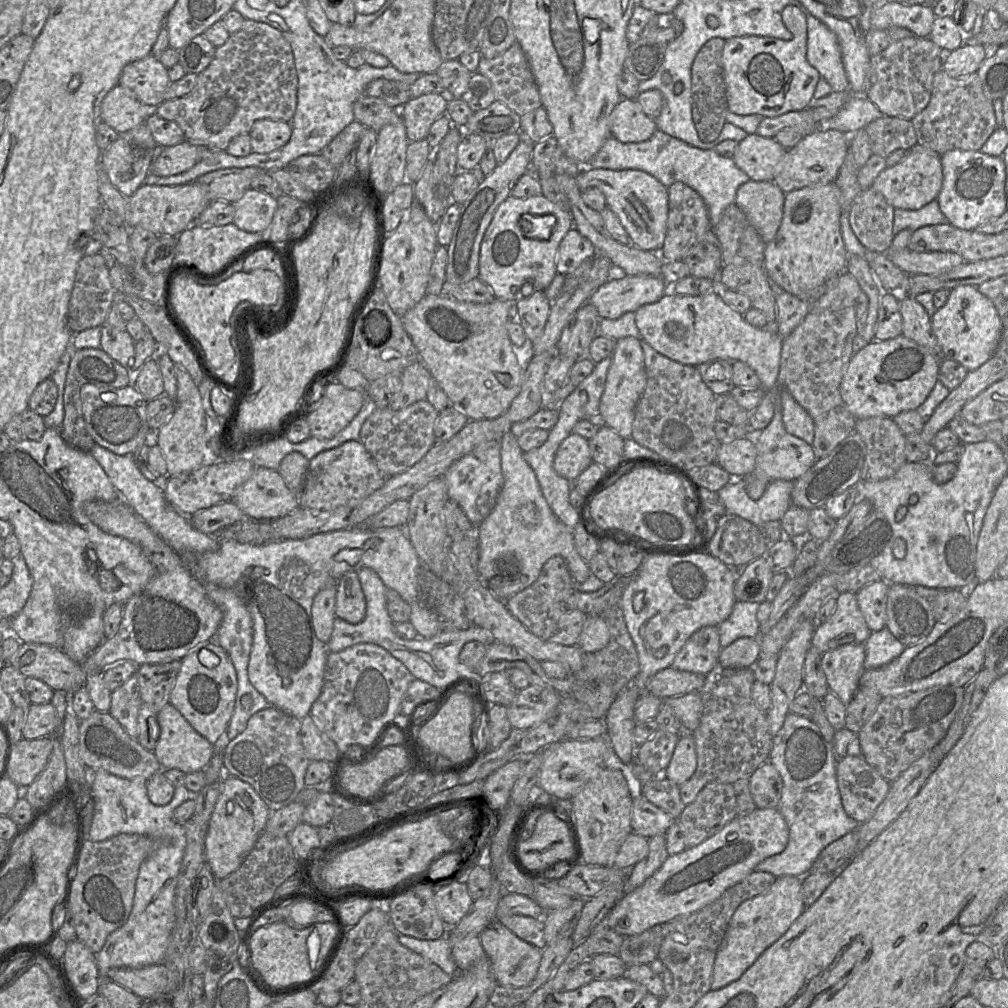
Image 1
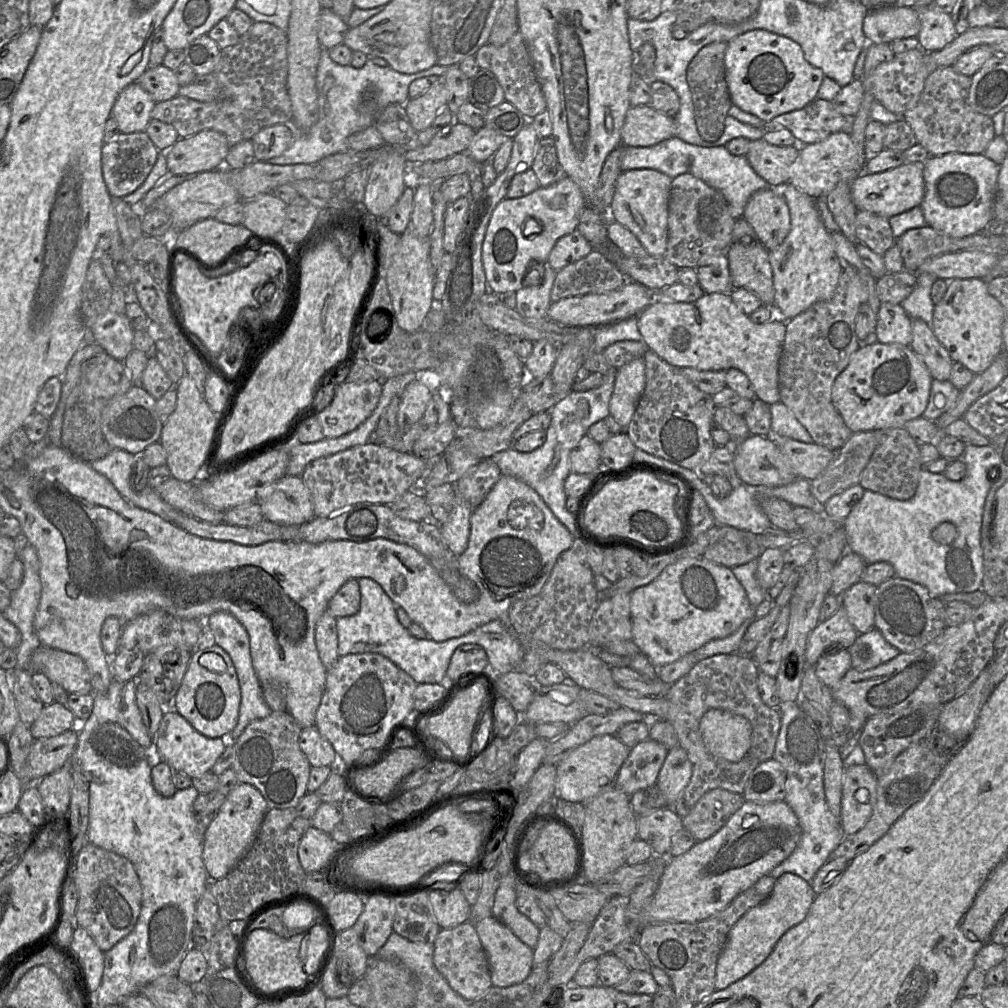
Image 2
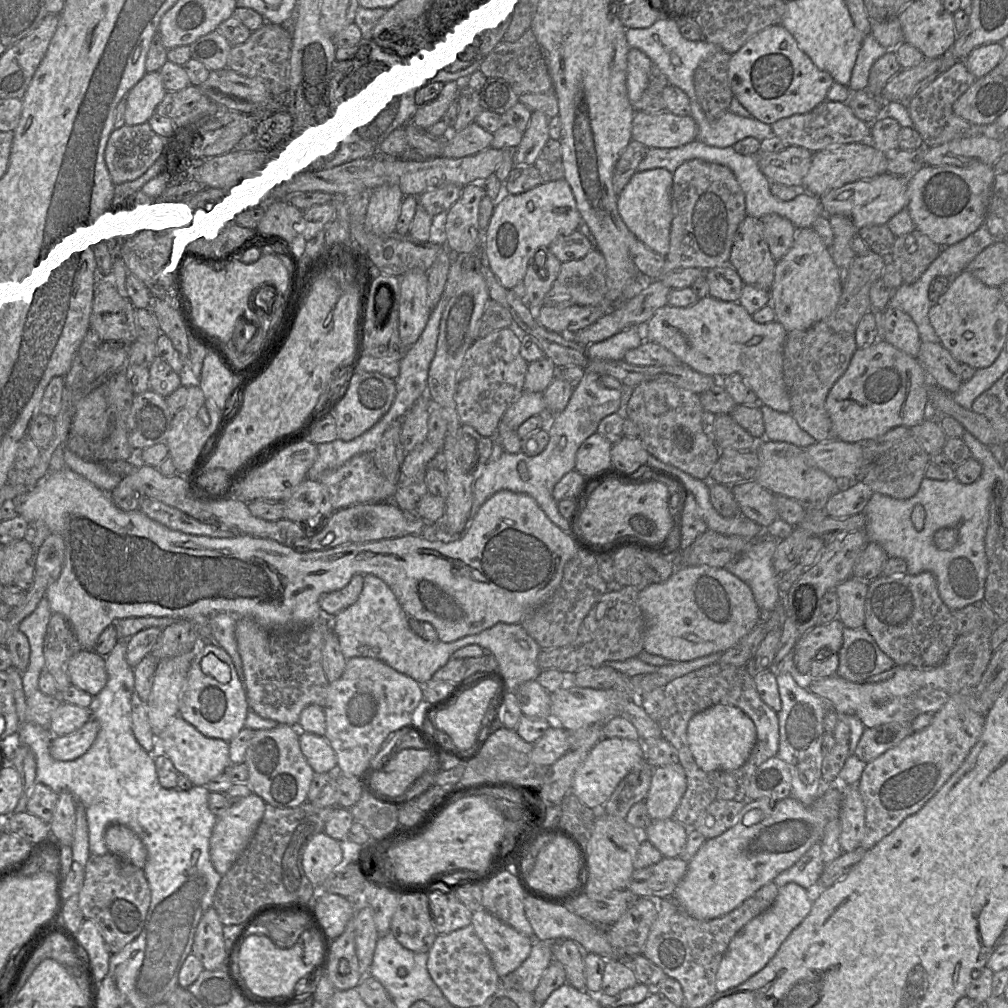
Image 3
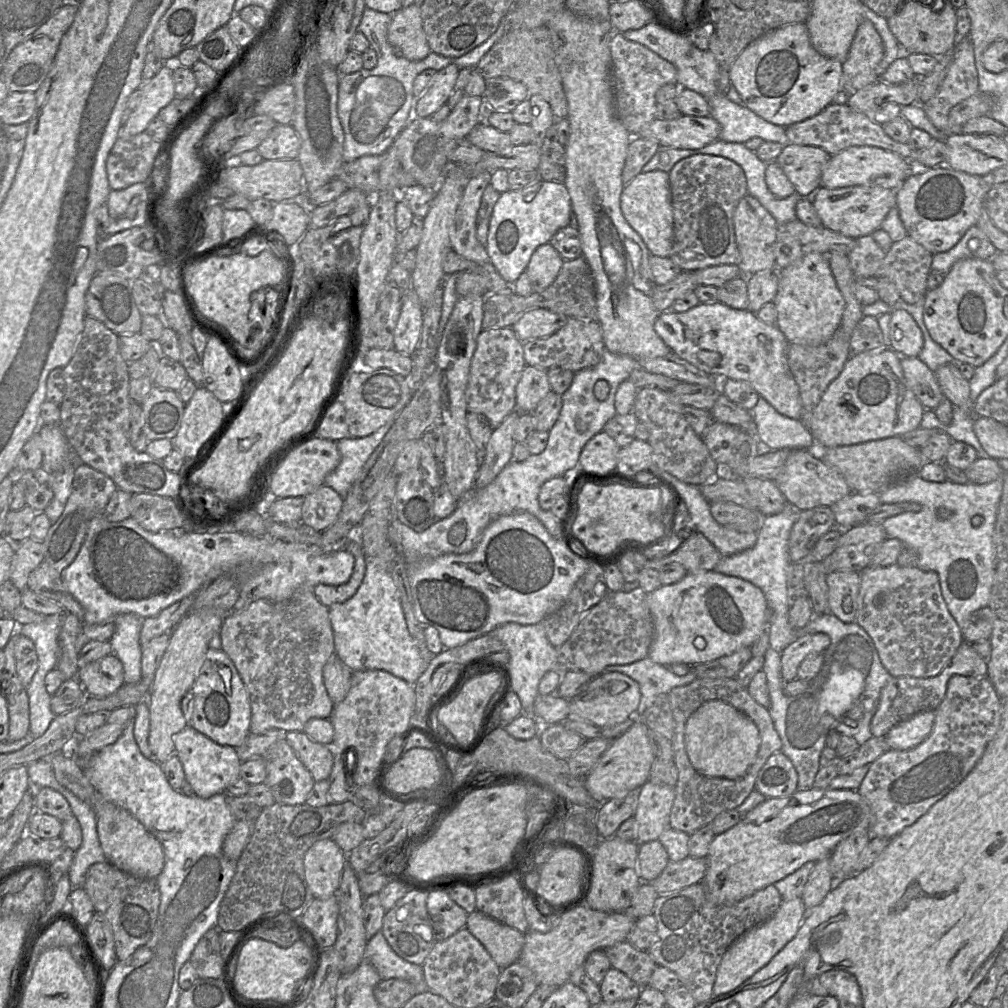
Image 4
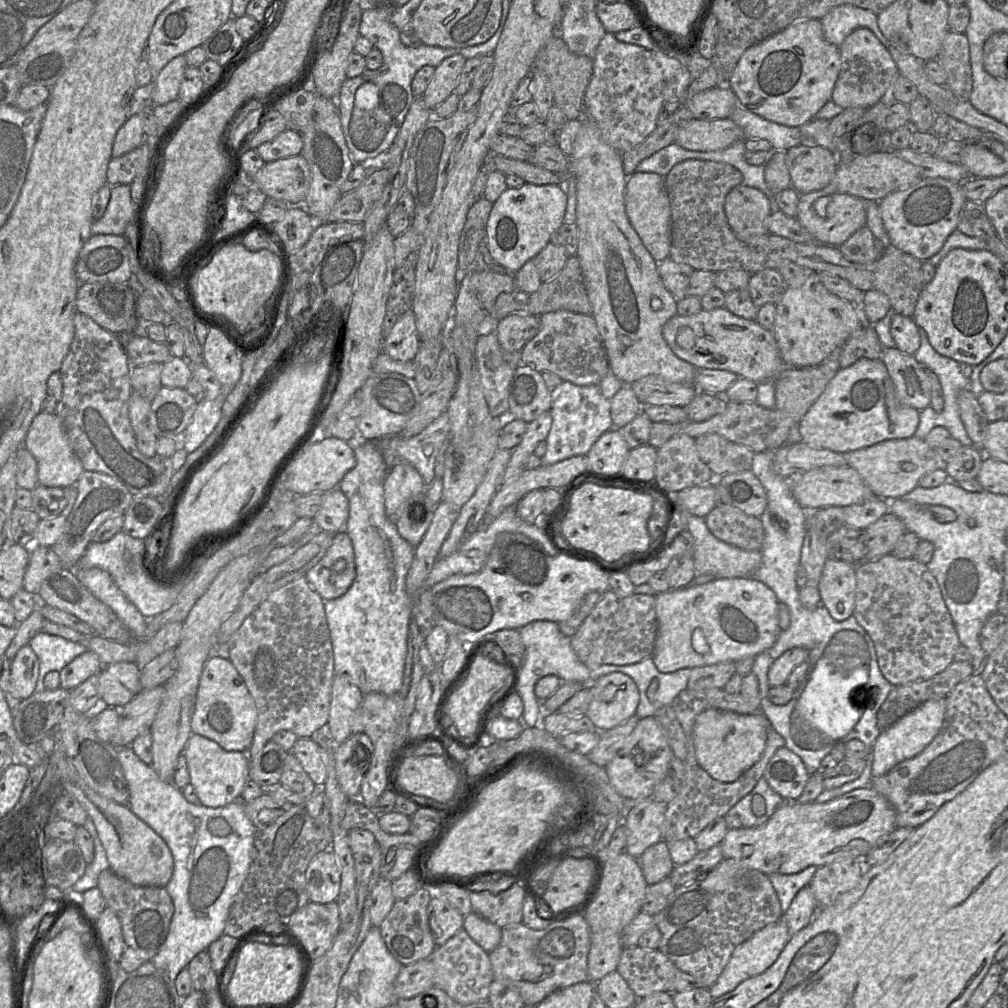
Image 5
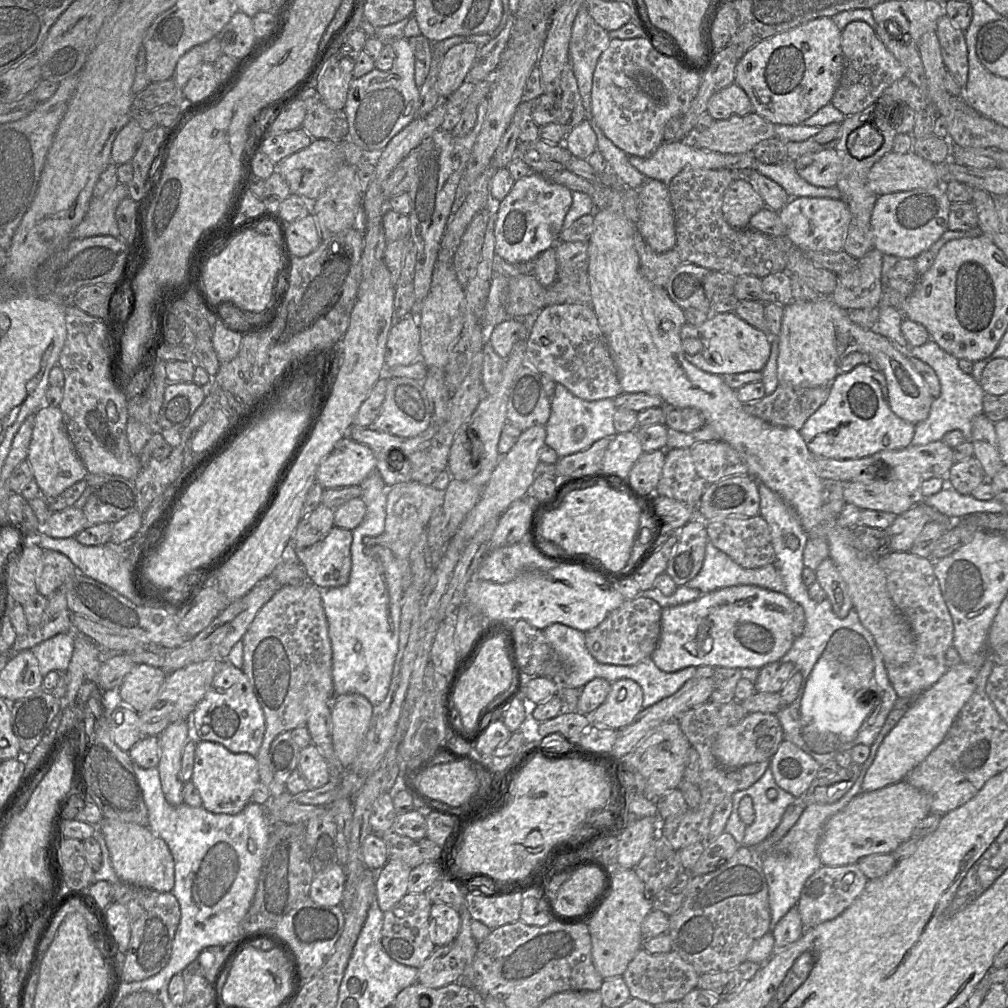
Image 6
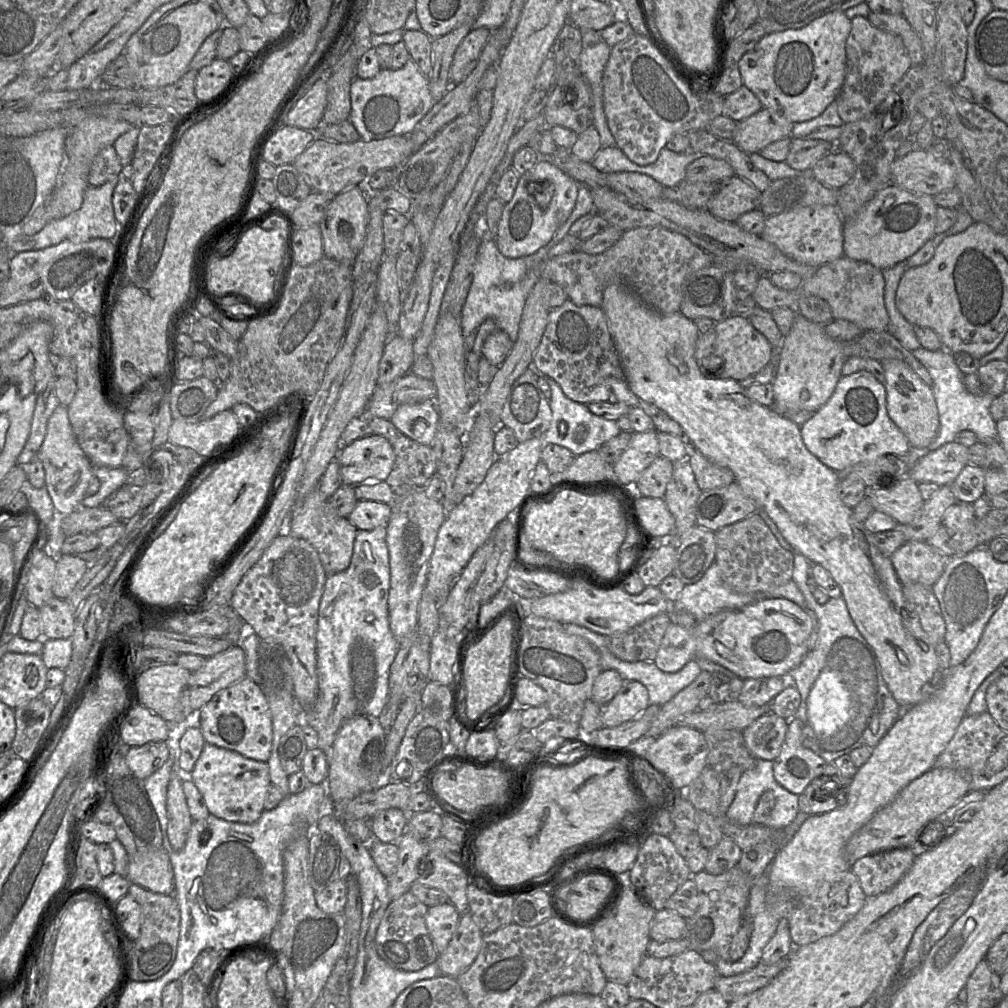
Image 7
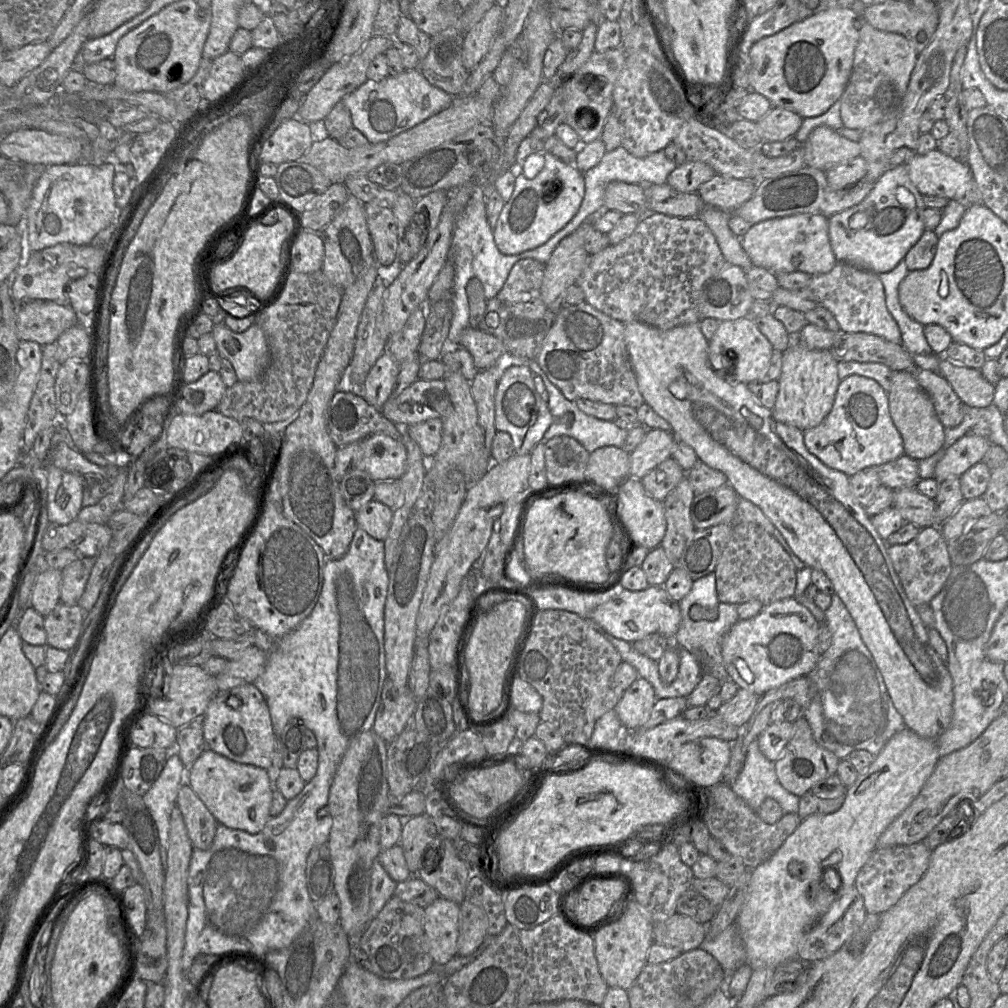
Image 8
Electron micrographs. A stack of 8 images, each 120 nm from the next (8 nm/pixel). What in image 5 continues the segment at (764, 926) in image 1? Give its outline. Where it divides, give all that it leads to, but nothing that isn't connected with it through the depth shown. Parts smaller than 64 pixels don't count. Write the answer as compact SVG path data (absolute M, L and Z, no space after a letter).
M780 918L778 921L758 930L748 940L739 944L732 952L717 981L708 989L712 998L716 999L731 992L744 980L767 970L777 960L791 936L785 921Z

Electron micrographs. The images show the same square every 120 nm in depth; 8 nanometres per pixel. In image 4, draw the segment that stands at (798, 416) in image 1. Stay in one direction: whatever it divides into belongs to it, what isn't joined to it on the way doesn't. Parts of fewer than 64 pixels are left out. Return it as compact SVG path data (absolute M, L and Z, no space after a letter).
M759 397L751 414L759 440L759 454L773 450L817 450L810 430L800 421L778 413L764 398Z

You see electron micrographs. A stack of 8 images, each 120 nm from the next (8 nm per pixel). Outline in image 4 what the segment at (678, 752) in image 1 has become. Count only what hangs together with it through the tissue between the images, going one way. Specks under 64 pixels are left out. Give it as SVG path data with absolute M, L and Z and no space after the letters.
M649 780L639 789L639 797L634 818L637 823L636 842L638 846L643 843L657 840L662 832L670 828L670 812L675 798L675 786L655 784Z

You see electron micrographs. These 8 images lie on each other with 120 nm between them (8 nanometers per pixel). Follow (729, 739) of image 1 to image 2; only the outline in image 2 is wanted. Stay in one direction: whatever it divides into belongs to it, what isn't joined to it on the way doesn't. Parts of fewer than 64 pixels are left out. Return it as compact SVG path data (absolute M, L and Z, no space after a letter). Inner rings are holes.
M739 653L718 654L697 662L686 675L667 688L664 697L669 703L669 712L665 720L674 727L678 745L686 751L693 766L690 782L673 806L681 818L687 816L698 800L712 789L721 788L743 796L753 770L760 763L773 758L781 727L780 712L763 703L757 685L758 674L758 665L751 656ZM710 709L726 710L741 715L750 722L751 745L740 761L730 762L716 757L705 747L699 724L702 716Z

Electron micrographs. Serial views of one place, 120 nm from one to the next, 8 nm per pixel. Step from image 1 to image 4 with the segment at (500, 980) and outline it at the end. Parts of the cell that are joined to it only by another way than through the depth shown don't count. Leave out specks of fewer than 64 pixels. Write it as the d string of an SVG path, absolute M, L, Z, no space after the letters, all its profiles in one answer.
M478 910L468 914L465 928L482 943L501 969L518 961L525 941L524 933Z

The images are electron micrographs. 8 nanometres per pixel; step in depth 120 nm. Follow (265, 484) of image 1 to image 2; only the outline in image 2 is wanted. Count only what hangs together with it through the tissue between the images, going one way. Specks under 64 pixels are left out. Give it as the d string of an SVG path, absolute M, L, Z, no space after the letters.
M285 475L280 480L259 489L255 502L260 505L265 520L280 525L300 526L315 517L309 490L301 476Z

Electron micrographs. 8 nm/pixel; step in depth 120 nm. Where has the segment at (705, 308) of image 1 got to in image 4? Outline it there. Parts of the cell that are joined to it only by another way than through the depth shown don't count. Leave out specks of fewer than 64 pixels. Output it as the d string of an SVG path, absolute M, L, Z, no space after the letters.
M718 301L699 303L686 312L661 312L654 329L681 359L718 379L745 382L778 413L801 419L800 392L788 365L789 342L776 324L764 323L749 310L733 309Z

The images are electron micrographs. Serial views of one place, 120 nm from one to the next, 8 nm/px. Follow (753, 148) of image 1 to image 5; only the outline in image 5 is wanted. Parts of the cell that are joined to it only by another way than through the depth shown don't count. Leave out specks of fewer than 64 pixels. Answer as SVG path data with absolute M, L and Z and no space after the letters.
M799 144L786 151L791 187L800 195L822 190L834 178L838 157L821 146Z

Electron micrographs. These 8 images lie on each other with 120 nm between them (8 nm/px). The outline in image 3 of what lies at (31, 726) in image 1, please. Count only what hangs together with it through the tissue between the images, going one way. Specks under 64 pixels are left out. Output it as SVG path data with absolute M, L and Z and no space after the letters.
M62 701L52 713L48 730L53 736L68 735L80 729L91 718L90 708Z

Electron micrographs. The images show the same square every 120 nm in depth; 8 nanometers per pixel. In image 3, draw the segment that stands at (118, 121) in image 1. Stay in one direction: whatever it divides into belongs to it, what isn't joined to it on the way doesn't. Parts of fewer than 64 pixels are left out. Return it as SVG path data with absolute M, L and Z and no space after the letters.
M159 71L147 72L125 97L125 124L136 126L148 123L166 93Z

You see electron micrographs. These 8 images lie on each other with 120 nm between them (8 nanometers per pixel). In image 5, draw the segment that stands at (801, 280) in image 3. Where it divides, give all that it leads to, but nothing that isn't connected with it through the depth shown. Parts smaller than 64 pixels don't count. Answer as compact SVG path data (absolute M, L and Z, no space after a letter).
M812 272L799 287L787 287L781 300L775 304L776 314L772 333L777 343L785 367L805 368L819 365L836 348L862 327L861 308L830 293L820 282L816 272Z

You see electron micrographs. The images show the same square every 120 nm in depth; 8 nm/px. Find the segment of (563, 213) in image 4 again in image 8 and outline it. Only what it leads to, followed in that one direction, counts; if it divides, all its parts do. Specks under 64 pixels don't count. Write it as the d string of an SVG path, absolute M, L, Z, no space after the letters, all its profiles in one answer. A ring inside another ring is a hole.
M548 152L543 157L543 167L534 178L528 179L523 172L515 177L513 193L493 229L495 244L502 254L515 255L544 244L566 226L581 205L585 193L583 173L574 164L566 164ZM552 187L554 191L550 193L553 195L544 201L544 190Z

